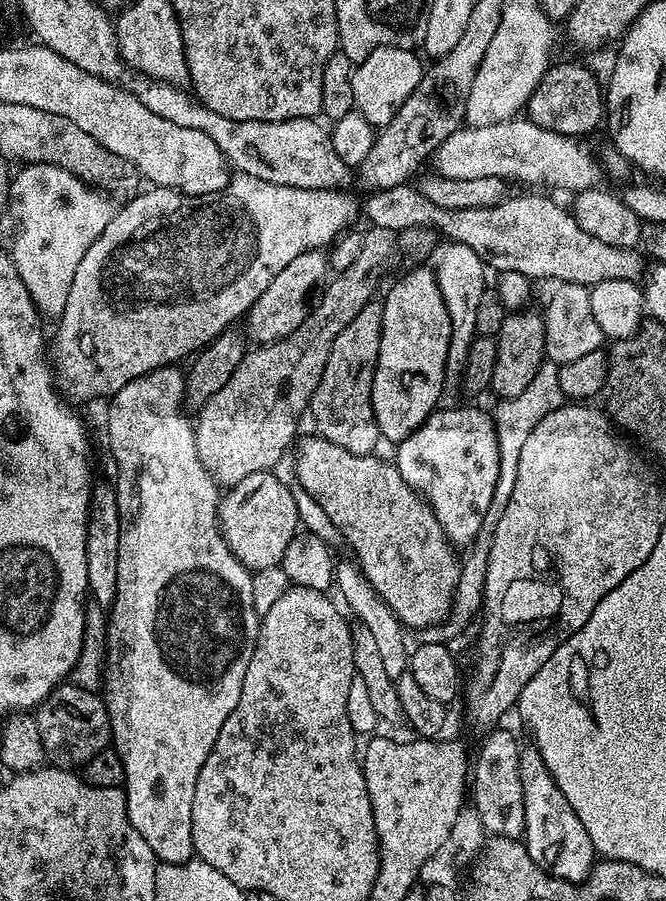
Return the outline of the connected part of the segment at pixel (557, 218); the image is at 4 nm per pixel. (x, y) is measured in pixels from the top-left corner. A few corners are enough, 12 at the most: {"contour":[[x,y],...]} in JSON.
{"contour":[[410,184],[364,202],[373,227],[433,228],[489,269],[536,282],[636,282],[606,246],[548,196],[443,208]]}

